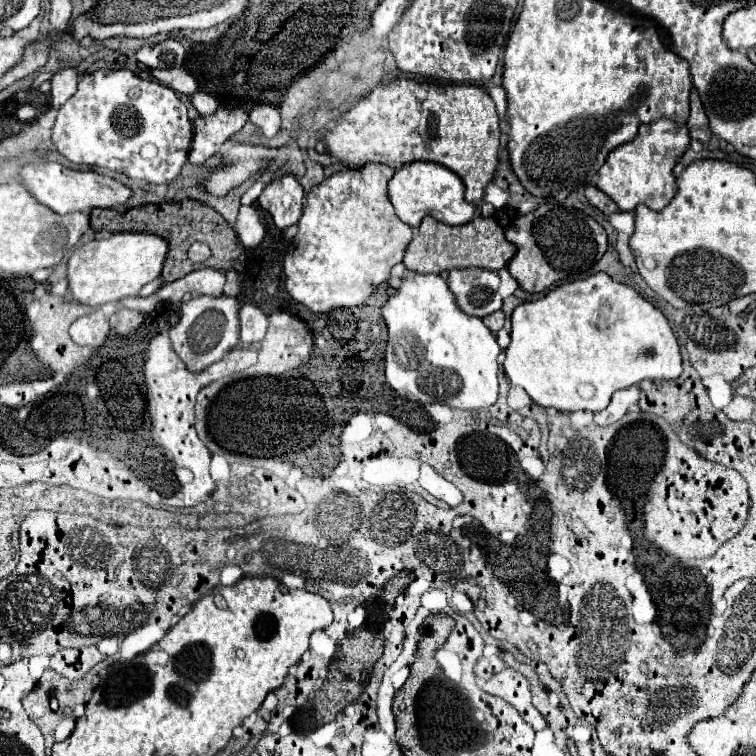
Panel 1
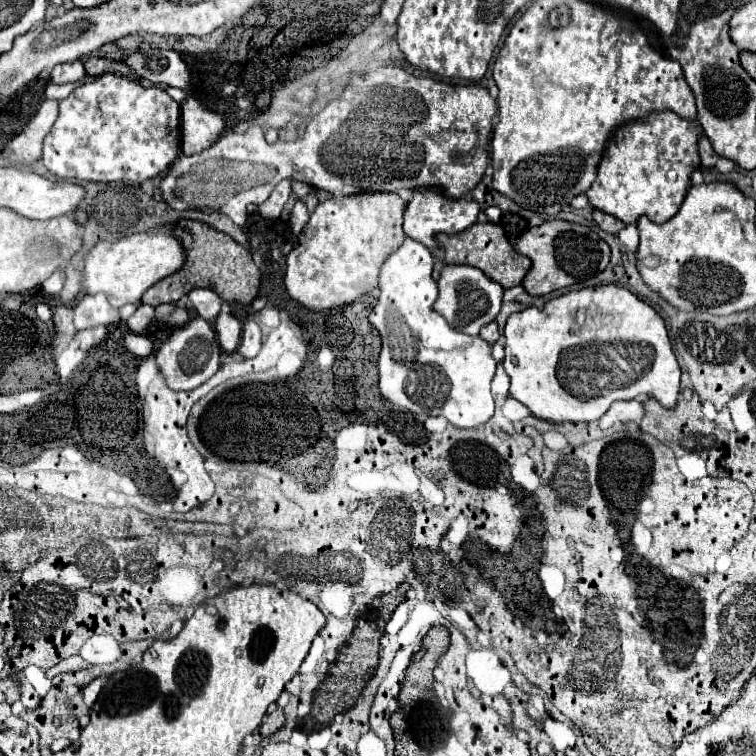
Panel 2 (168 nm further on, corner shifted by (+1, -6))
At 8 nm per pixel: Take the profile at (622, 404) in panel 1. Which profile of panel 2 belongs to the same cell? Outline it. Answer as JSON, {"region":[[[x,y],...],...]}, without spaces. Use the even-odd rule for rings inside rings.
{"region":[[[635,399],[631,401],[615,401],[607,411],[607,429],[615,423],[629,423],[639,421],[643,417],[643,405]]]}

